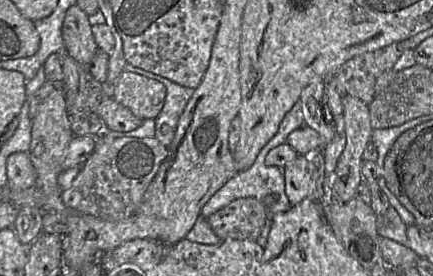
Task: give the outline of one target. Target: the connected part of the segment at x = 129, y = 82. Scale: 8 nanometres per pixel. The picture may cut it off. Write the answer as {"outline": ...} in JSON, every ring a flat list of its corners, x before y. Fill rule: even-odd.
{"outline":[[124,71,117,78,111,97,142,120,154,119,165,104,166,88,158,81]]}

